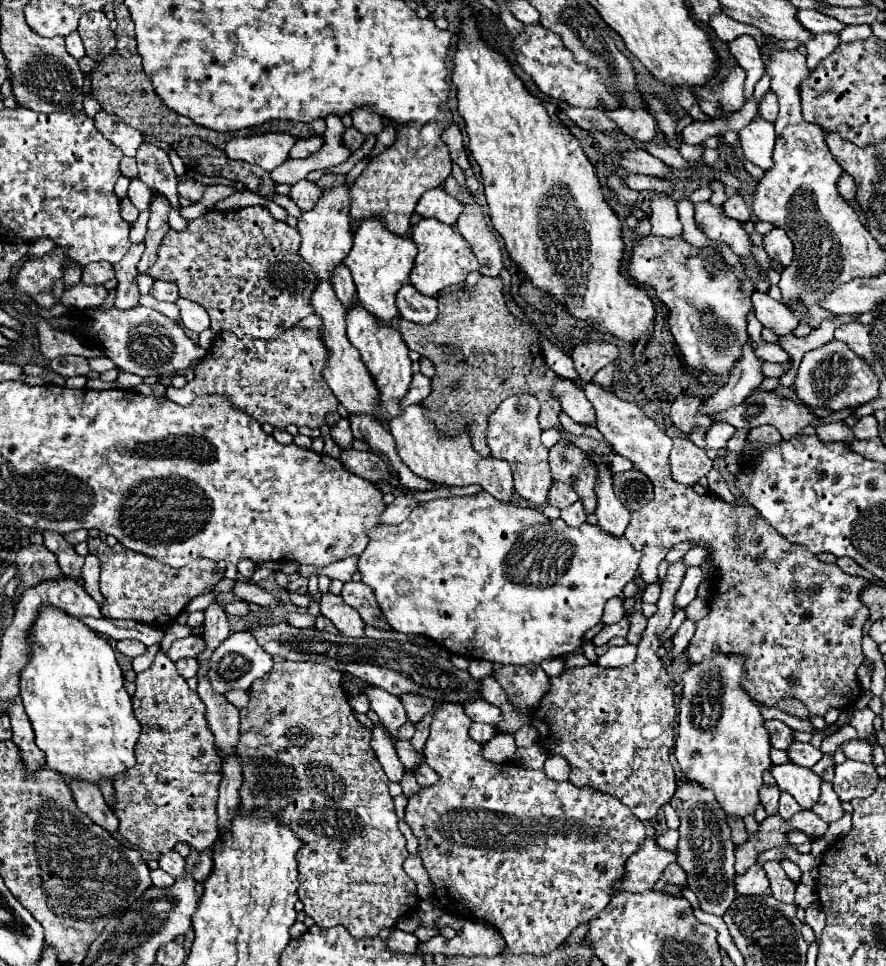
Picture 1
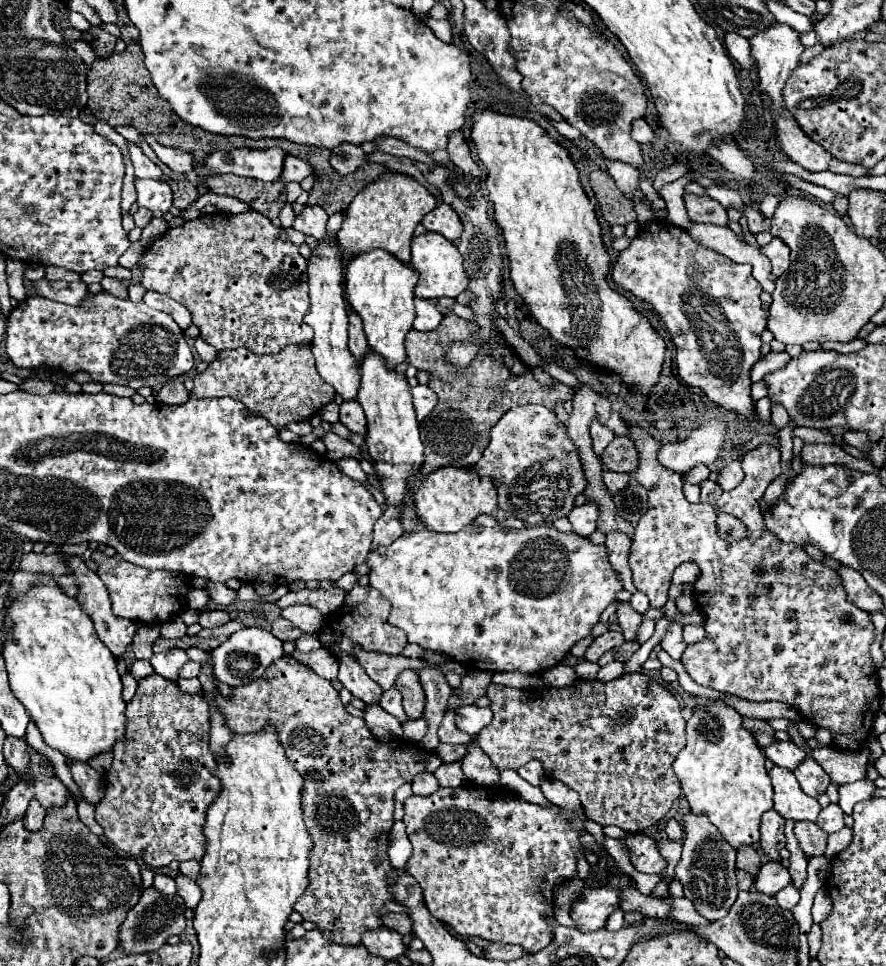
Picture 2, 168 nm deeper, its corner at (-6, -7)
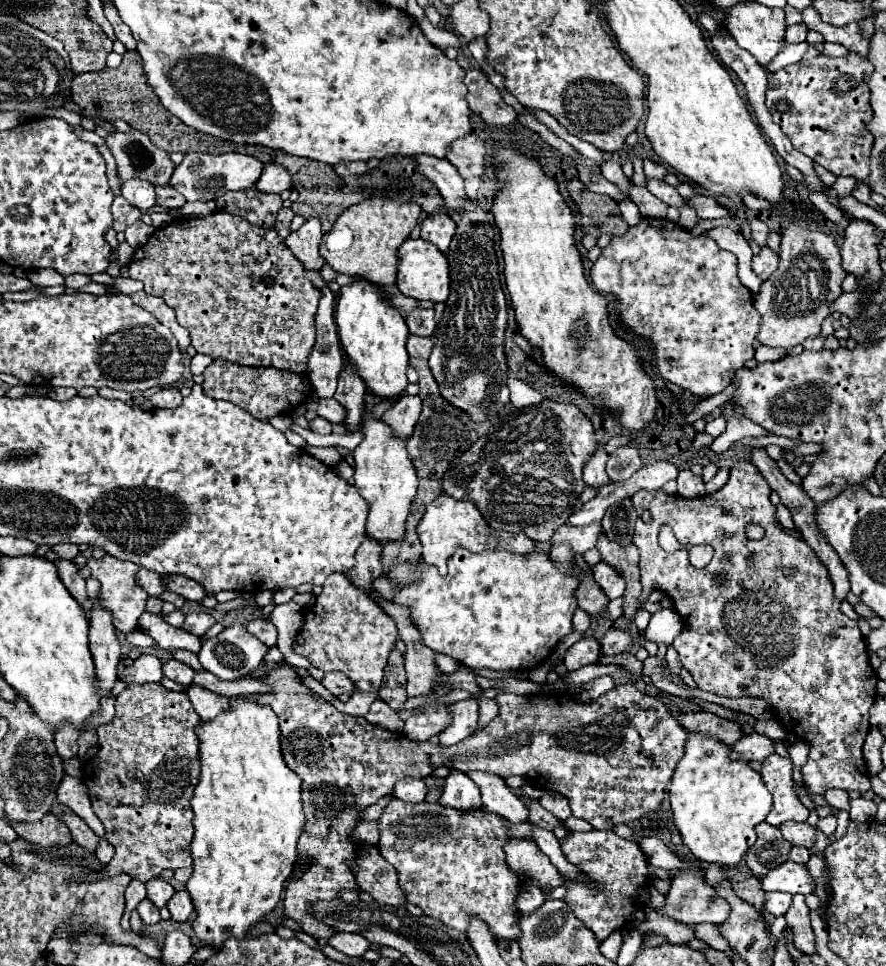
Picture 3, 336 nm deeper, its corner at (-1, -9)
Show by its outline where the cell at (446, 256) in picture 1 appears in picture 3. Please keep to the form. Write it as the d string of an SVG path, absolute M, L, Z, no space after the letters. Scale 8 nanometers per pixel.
M422 238L418 240L406 240L400 250L400 266L398 266L398 280L396 286L404 296L416 298L416 300L434 300L434 302L446 302L448 288L450 288L450 276L448 276L448 260L438 248Z

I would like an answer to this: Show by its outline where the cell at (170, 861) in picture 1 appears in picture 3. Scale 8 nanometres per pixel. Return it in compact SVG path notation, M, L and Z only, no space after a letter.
M178 890L178 892L168 900L168 904L166 904L166 906L168 906L168 910L170 910L172 918L174 918L174 920L178 920L178 922L188 920L188 918L192 916L192 912L194 912L192 898L190 898L188 890Z

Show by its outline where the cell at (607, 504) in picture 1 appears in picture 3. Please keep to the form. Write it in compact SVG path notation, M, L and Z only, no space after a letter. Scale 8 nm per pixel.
M598 562L592 570L594 570L594 580L600 584L600 588L606 592L610 600L620 598L624 594L626 582L622 582L622 576L618 574L618 570L614 570L614 566L610 566L608 562Z

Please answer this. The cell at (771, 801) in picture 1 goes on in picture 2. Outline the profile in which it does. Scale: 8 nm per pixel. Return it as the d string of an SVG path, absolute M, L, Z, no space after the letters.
M769 810L761 818L761 842L759 848L769 856L769 860L781 860L781 850L785 848L785 818L775 810Z

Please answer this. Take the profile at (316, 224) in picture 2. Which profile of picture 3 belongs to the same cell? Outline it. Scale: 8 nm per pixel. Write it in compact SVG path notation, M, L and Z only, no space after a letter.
M308 218L300 230L290 232L290 236L284 240L286 246L292 250L292 254L310 270L320 270L326 262L320 256L320 240L322 240L322 228L318 218Z

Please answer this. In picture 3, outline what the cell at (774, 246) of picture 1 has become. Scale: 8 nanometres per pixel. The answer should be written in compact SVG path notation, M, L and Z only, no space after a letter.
M764 246L764 248L760 250L760 254L754 256L752 268L754 268L754 272L756 272L762 280L770 278L770 274L778 268L778 254L776 254L772 248Z

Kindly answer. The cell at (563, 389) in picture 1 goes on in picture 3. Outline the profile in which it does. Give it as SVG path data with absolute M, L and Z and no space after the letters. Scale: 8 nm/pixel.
M598 446L598 450L596 450L588 460L586 460L582 480L584 480L588 486L600 488L600 486L604 486L604 484L610 482L606 470L604 470L606 460L608 460L608 452L604 450L604 446Z

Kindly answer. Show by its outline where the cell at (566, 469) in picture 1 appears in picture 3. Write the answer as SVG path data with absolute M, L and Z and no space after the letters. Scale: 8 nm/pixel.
M602 532L598 538L596 548L602 554L602 560L614 566L626 580L626 618L632 620L638 610L638 594L640 594L640 574L638 574L638 548L634 544L630 546L618 546L618 542L610 542L606 534Z

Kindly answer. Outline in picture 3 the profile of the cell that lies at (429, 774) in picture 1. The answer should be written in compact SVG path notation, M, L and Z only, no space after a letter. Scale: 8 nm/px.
M402 778L396 788L394 788L394 796L398 800L404 802L424 802L426 800L426 784L422 778Z

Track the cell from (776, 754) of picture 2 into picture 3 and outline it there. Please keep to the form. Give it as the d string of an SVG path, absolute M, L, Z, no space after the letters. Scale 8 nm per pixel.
M748 734L748 736L742 736L730 748L732 748L732 758L736 756L744 762L752 762L752 760L764 762L764 758L774 754L774 740L762 734Z

